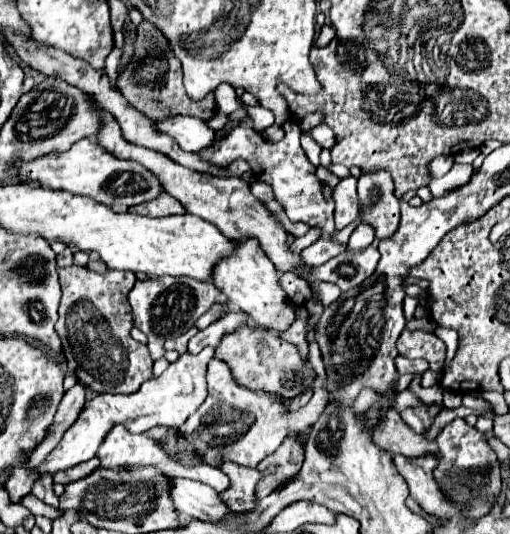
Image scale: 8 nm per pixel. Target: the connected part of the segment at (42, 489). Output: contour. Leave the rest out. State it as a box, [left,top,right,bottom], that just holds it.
[32,473,58,507]

